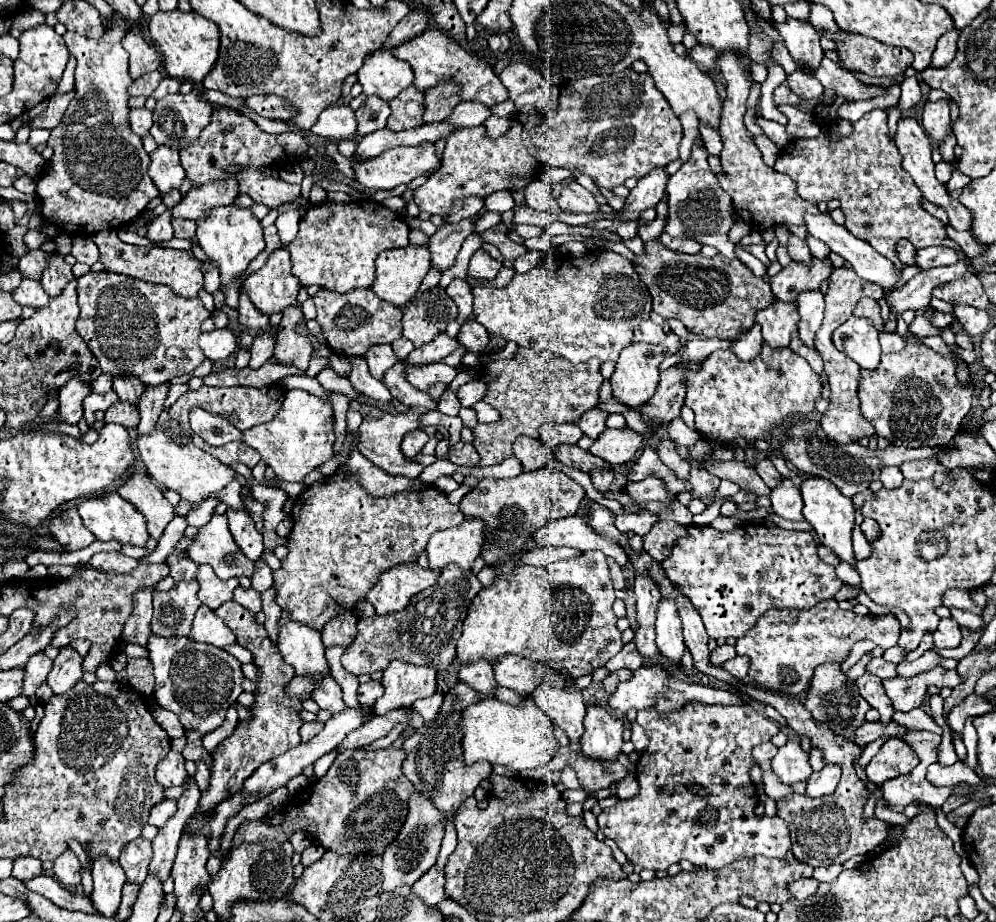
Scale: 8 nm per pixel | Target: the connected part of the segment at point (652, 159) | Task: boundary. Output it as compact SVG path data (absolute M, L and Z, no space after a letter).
M629 68L609 76L589 76L561 88L559 114L555 118L547 118L541 112L517 114L513 118L511 130L497 140L487 140L485 126L461 128L453 132L447 138L439 172L435 172L423 186L415 190L413 200L423 212L447 216L453 200L457 198L465 196L485 198L497 190L509 190L511 188L509 176L517 174L521 178L531 178L547 167L581 170L583 174L589 174L601 188L615 188L623 184L627 178L633 176L643 178L653 168L663 168L669 162L677 160L679 144L681 144L681 122L677 116L673 116L669 102L665 100L665 96L661 96L661 92L657 92L653 78L649 74L637 74L635 70Z

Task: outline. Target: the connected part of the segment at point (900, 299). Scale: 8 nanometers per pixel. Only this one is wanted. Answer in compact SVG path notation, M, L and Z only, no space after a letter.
M957 262L951 266L941 266L941 268L931 268L931 270L921 270L903 288L893 290L891 296L887 296L887 304L889 304L893 314L905 312L905 310L927 308L929 300L931 300L931 290L935 286L957 280L967 270L969 268L965 262Z

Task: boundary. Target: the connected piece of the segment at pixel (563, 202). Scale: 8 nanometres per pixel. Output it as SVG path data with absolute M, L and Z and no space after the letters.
M571 182L565 186L557 198L559 208L565 212L597 212L599 206L594 195L579 182Z

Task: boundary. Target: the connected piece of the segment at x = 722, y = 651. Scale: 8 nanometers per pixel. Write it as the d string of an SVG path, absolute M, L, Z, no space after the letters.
M723 644L723 646L717 646L713 652L711 652L711 664L717 664L721 666L723 662L727 662L729 658L735 656L735 648L729 646L729 644Z

